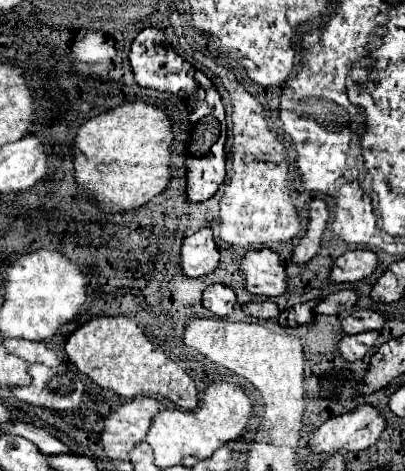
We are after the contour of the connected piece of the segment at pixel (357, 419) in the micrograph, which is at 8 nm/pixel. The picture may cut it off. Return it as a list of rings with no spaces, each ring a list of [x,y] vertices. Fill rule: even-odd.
[[[364,403],[354,411],[328,419],[310,435],[310,449],[314,453],[332,451],[362,451],[372,447],[386,431],[388,423],[376,405]]]

